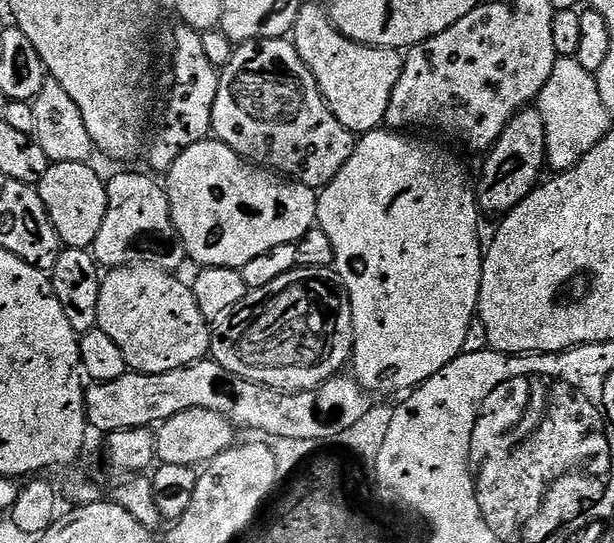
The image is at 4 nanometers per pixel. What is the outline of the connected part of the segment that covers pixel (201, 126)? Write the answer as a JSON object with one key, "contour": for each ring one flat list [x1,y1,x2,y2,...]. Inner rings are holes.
{"contour":[[184,24,178,27,177,35,173,38,177,45,173,50,173,91,169,94,169,107,165,110,165,127,154,142,152,139,147,150,150,171,168,172,184,150,191,148,191,144,206,141,213,129,213,109,215,96,219,96,221,70,211,64,198,31]]}

